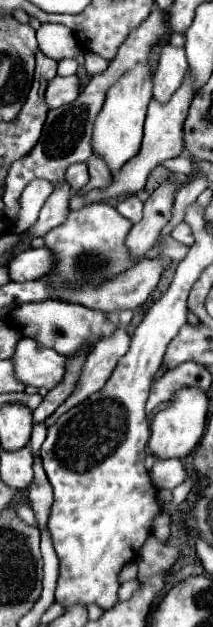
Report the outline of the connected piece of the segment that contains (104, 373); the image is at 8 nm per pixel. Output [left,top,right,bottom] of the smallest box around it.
[46,325,130,427]

